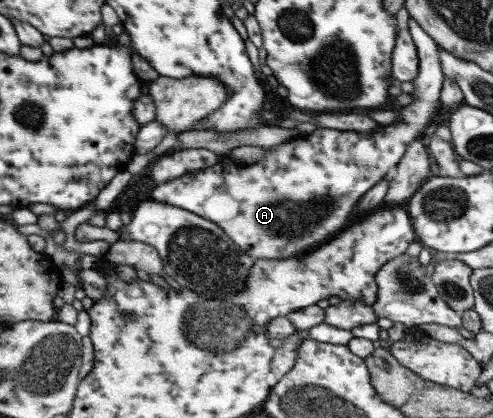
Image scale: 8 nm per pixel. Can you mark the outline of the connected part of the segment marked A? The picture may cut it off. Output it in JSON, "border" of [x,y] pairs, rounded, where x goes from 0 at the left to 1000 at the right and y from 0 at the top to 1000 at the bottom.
{"border":[[[830,43],[826,60],[846,120],[848,163],[844,182],[834,191],[840,206],[834,222],[838,239],[801,268],[809,287],[805,294],[771,299],[748,321],[641,306],[633,321],[613,321],[576,344],[538,354],[531,378],[515,392],[481,390],[467,373],[448,373],[442,397],[430,395],[408,409],[377,414],[316,445],[306,455],[308,469],[302,476],[361,495],[365,502],[381,502],[406,519],[414,517],[511,617],[576,622],[621,610],[633,593],[641,596],[645,584],[696,550],[708,531],[712,505],[738,462],[781,421],[793,419],[824,352],[836,337],[856,333],[856,311],[886,261],[901,184],[892,163],[886,103],[840,48]]]}

